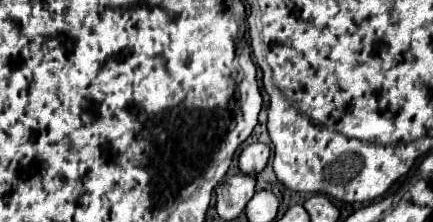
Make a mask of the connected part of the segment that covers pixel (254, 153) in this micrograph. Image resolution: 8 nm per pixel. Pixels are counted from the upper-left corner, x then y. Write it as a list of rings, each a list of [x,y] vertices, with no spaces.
[[[252,143],[252,145],[242,149],[240,159],[238,159],[238,167],[246,175],[256,175],[266,167],[268,157],[270,157],[270,147],[268,145]]]

